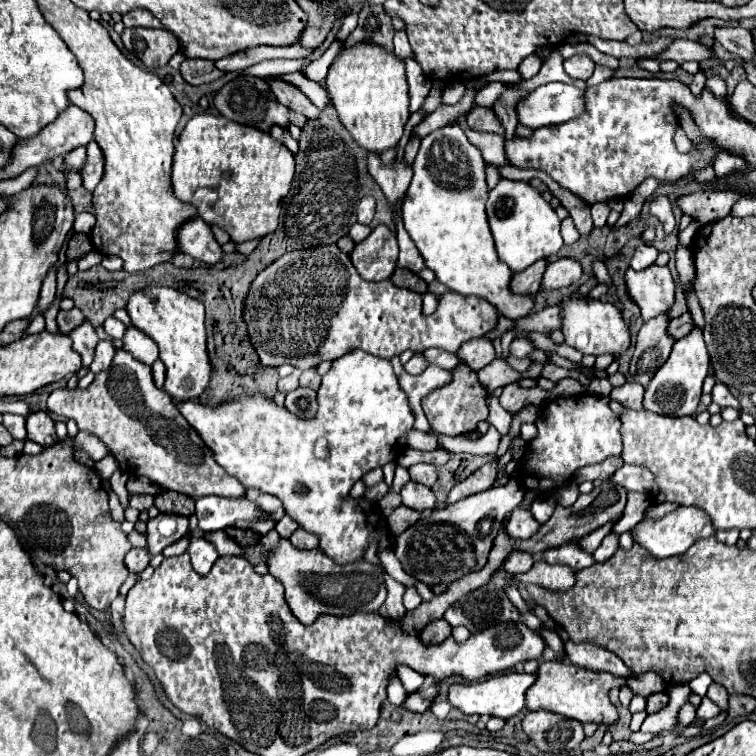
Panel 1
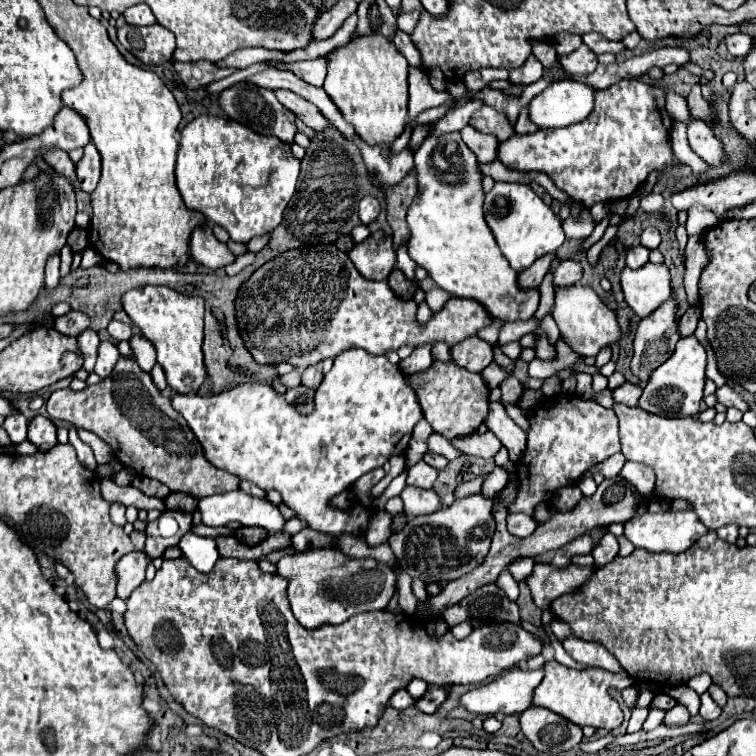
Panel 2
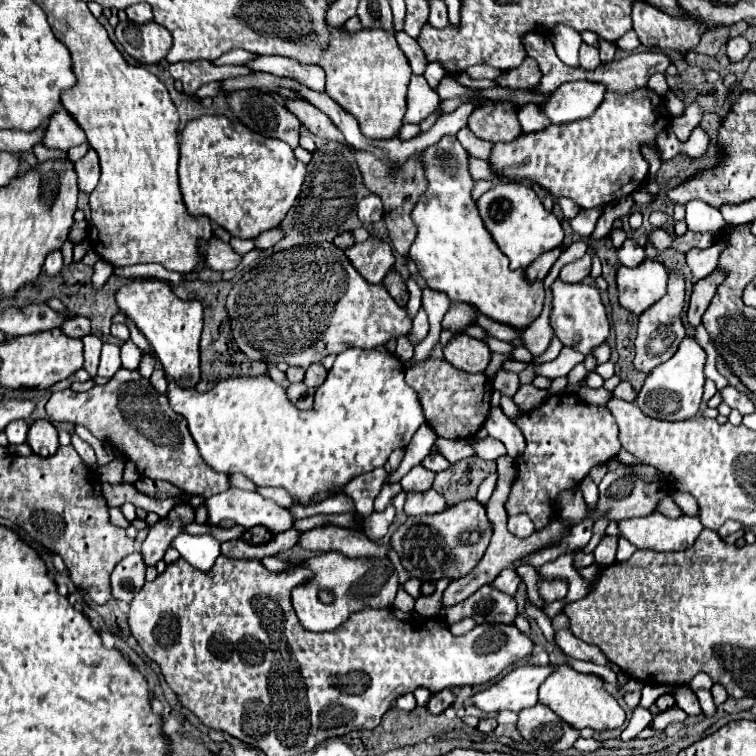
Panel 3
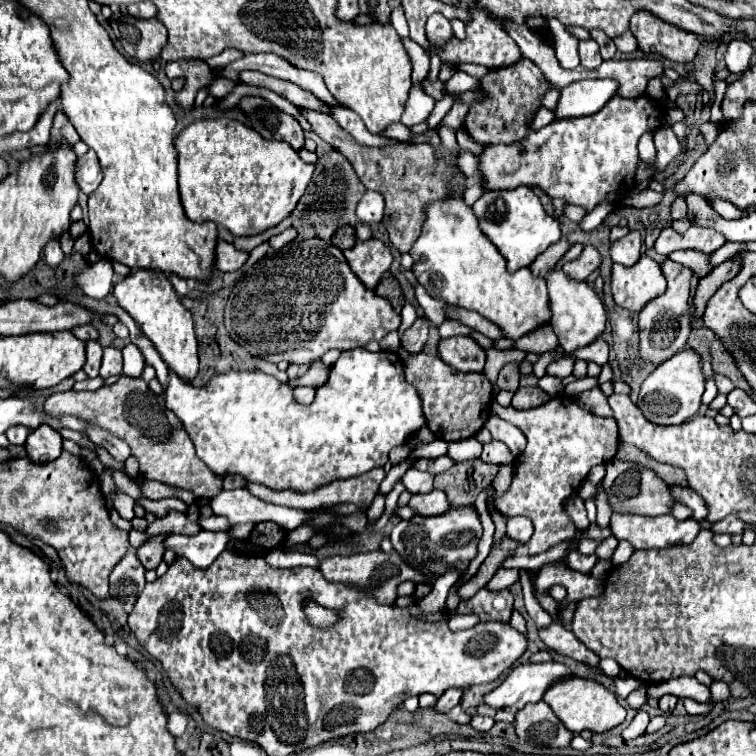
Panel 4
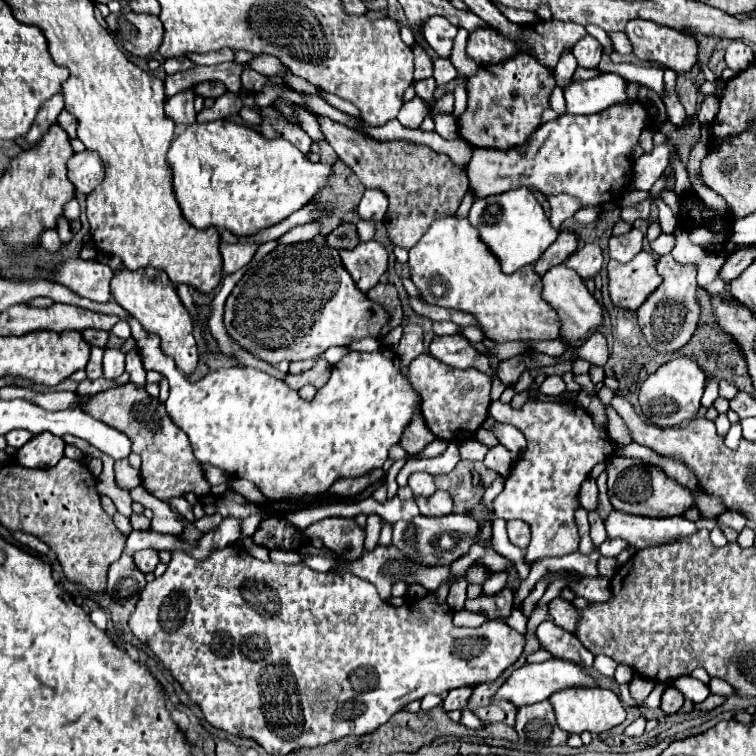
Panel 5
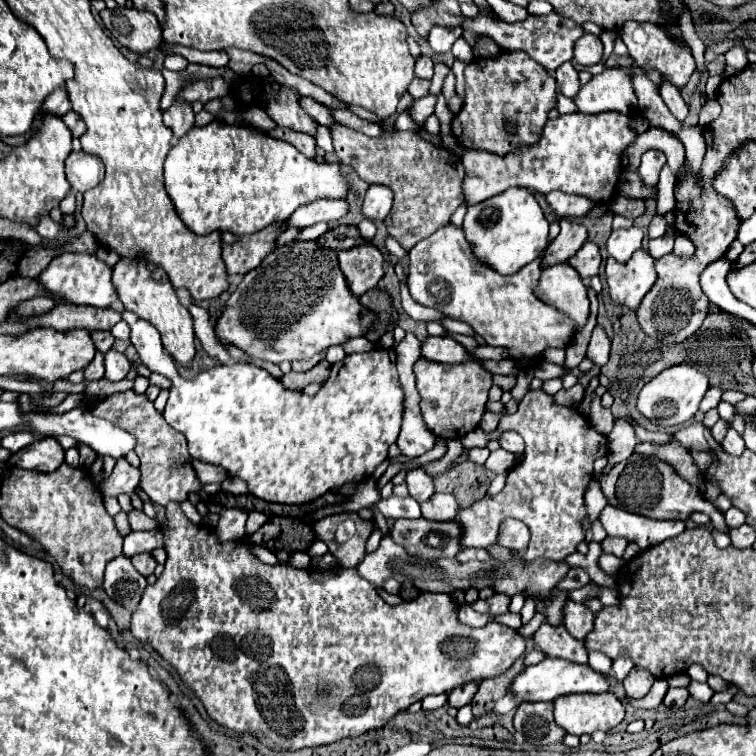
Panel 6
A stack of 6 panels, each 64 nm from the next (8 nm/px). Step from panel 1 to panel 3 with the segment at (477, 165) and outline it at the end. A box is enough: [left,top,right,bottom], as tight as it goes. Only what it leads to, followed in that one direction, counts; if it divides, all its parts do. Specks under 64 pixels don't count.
[410,136,544,330]

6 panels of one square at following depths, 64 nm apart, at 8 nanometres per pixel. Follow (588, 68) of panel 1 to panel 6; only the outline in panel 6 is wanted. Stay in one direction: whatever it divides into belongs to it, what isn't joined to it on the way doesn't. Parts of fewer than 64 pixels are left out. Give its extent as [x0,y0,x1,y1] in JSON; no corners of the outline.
[574,34,604,66]

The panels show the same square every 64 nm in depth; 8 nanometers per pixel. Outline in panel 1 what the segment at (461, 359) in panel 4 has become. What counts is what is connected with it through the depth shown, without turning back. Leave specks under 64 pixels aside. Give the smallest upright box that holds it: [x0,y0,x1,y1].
[458,338,496,372]

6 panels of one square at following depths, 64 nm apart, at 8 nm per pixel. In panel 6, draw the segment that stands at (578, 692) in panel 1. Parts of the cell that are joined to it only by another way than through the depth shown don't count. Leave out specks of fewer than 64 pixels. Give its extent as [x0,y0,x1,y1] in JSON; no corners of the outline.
[554,694,624,734]

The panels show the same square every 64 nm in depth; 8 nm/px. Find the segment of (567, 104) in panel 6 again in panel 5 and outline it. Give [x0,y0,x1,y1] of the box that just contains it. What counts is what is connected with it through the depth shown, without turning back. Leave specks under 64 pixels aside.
[549,86,566,116]

